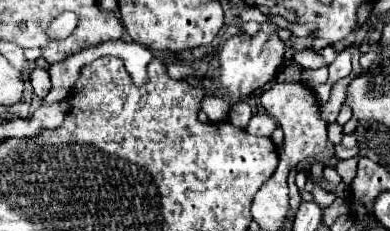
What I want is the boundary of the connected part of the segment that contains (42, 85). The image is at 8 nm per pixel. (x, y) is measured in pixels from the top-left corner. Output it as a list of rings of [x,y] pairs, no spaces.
[[[35,67],[35,69],[31,69],[29,81],[31,81],[34,93],[39,95],[41,99],[51,91],[49,71],[47,71],[47,69],[43,69],[43,67]]]

